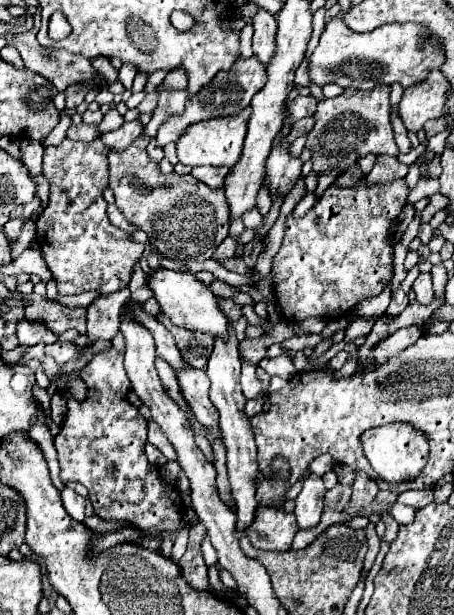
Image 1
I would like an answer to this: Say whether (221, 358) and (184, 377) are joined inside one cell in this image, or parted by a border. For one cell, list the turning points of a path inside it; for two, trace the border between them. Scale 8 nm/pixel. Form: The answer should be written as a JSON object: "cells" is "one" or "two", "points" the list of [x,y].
{"cells":"two","points":[[205,369],[211,383],[209,392],[210,401],[214,404],[215,410],[218,410],[218,427],[221,438]]}

